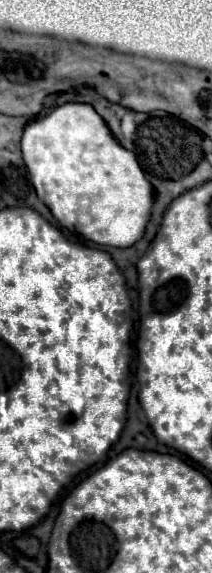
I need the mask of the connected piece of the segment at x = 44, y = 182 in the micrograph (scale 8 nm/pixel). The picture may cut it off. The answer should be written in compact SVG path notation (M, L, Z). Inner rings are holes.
M67 102L57 106L47 116L31 120L25 126L21 138L21 152L39 200L43 200L49 206L55 218L59 216L57 222L63 228L101 246L127 248L133 246L137 240L141 240L151 214L153 188L145 180L145 174L135 154L121 148L121 144L107 128L105 120L95 112L91 104Z

